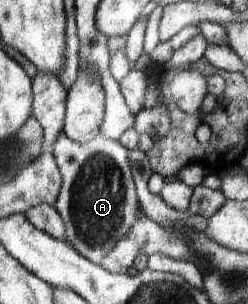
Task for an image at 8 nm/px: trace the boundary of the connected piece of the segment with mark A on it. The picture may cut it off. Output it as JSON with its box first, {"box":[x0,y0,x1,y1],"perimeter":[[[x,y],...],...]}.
{"box":[26,131,143,264],"perimeter":[[[64,131],[56,140],[54,151],[57,162],[63,170],[63,193],[55,206],[48,204],[36,206],[26,216],[42,231],[47,231],[56,239],[67,241],[84,257],[91,259],[94,263],[101,264],[116,243],[125,238],[128,232],[131,232],[132,224],[135,224],[137,217],[143,214],[137,198],[131,165],[127,158],[128,150],[118,141],[107,138],[105,135],[100,135],[94,141],[83,144],[74,141]]]}

